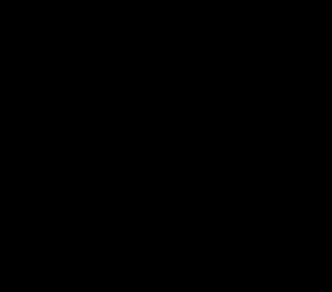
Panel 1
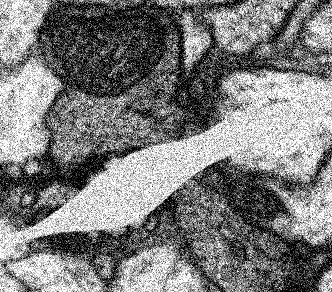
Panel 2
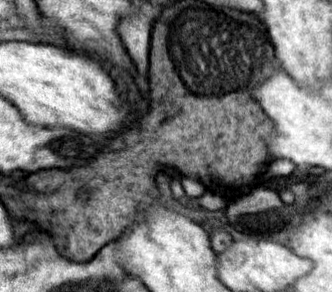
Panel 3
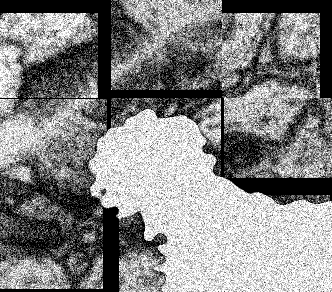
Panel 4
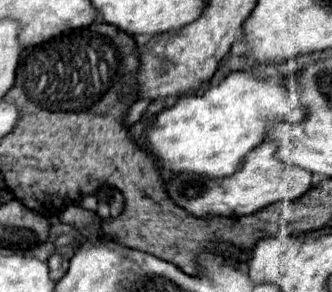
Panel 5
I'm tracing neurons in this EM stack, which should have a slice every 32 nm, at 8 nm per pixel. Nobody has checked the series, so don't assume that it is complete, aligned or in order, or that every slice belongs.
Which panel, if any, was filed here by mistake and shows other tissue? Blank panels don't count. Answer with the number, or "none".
none

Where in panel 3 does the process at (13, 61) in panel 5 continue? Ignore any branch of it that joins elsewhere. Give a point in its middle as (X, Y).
(302, 26)

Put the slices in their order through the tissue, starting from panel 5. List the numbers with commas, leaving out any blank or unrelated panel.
5, 4, 3, 2

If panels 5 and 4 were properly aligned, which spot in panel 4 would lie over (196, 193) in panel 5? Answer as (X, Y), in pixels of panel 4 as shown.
(244, 159)

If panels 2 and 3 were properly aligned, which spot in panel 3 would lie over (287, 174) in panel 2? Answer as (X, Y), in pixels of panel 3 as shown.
(48, 118)

